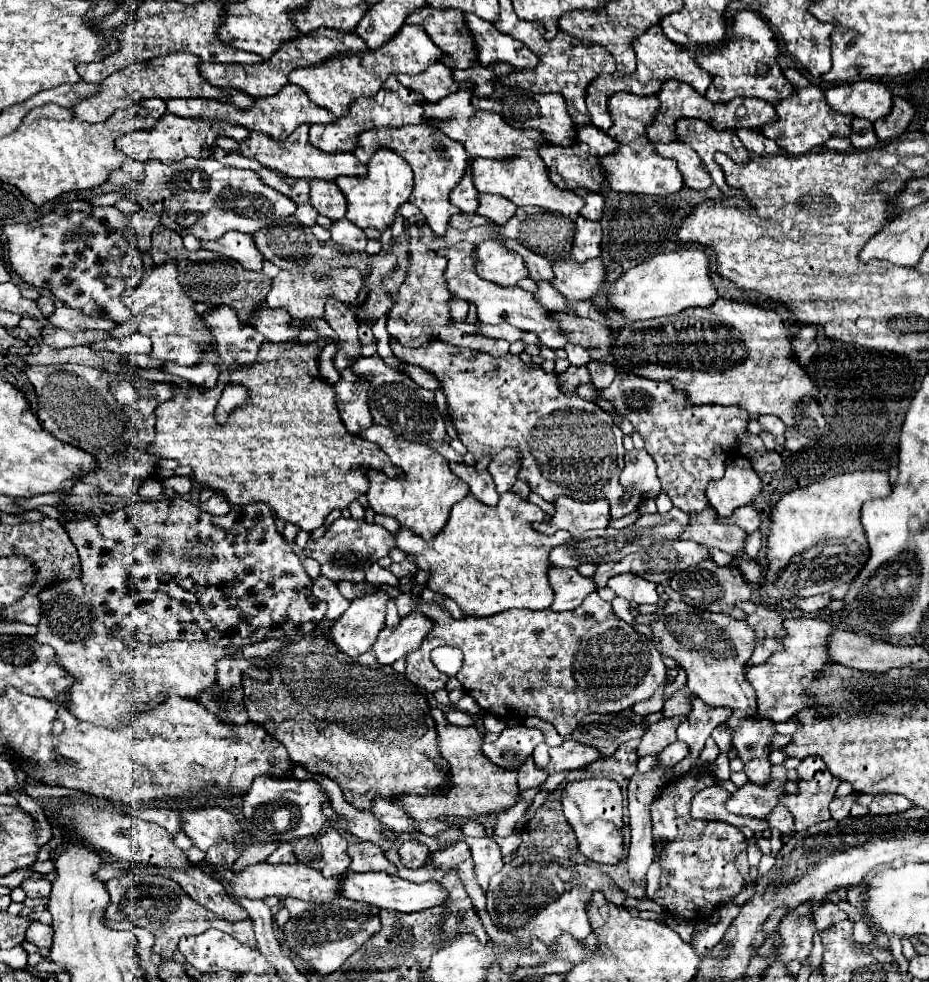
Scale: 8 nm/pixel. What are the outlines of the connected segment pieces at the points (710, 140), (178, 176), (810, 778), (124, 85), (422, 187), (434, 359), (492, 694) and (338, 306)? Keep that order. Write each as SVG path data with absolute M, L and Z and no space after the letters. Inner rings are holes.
M681 119L677 123L677 135L681 141L689 143L703 159L705 167L711 173L711 179L717 187L721 187L721 191L725 195L739 195L737 191L733 191L733 187L729 187L725 183L723 171L721 167L715 163L713 155L717 151L729 155L735 163L747 163L751 159L751 153L743 147L743 143L739 141L739 137L735 135L735 131L715 131L713 127L709 127L705 121L699 119Z
M183 159L181 163L163 165L163 163L147 163L145 165L145 179L135 185L129 193L131 199L137 199L141 207L151 209L155 203L163 205L163 217L161 223L179 233L179 235L195 235L199 241L215 241L221 239L227 231L241 231L241 233L255 233L271 223L275 223L281 217L293 215L297 205L281 195L279 191L267 187L261 177L255 171L249 169L237 169L231 165L223 165L215 159Z
M805 757L797 767L797 773L801 777L799 793L781 797L781 803L793 813L795 831L805 831L819 821L831 819L829 803L833 801L841 779L831 775L819 757Z
M167 55L165 59L157 59L157 63L137 63L131 67L125 67L119 73L113 73L109 79L101 83L101 91L73 107L73 113L77 119L87 123L99 123L107 121L117 109L131 107L139 103L141 99L159 97L159 99L219 99L233 103L237 109L251 109L255 105L249 95L241 95L237 91L221 91L219 87L213 87L199 71L199 59L193 55Z
M405 125L405 127L379 127L377 131L365 131L365 135L361 135L359 143L357 143L357 151L353 151L353 155L367 165L371 155L379 149L391 149L397 155L401 155L413 169L415 173L415 187L411 193L411 203L421 211L421 215L425 217L425 221L431 225L433 233L443 237L447 227L449 227L449 219L459 213L459 207L453 207L449 203L449 193L451 189L461 181L461 175L465 175L465 167L467 167L467 159L469 155L465 155L465 147L461 147L461 143L449 139L439 127L433 125Z
M393 339L391 351L397 359L411 365L419 365L441 381L443 393L447 395L447 407L455 417L455 429L459 433L459 439L469 449L469 453L475 455L477 461L483 455L489 455L493 459L505 447L513 447L513 449L519 449L517 453L521 455L517 479L527 481L531 493L541 495L549 503L555 503L559 495L573 497L577 501L607 499L611 503L613 519L633 513L639 507L641 503L639 491L631 491L631 501L627 505L621 503L621 497L625 493L625 487L619 483L619 475L625 467L621 429L615 425L613 417L605 413L597 403L585 401L577 395L563 395L559 391L557 373L545 373L541 365L523 363L517 355L511 355L511 353L505 357L491 357L487 353L453 347L443 341L433 341L429 347L421 347L421 349L409 349L409 347L401 347L401 343ZM557 425L565 425L565 433L555 433Z
M597 593L589 595L585 603L581 603L573 611L555 613L551 609L545 611L503 611L501 615L491 615L489 619L453 619L441 607L435 605L421 605L421 613L427 613L435 619L435 629L429 631L425 643L415 651L409 653L405 677L421 689L435 691L437 687L445 687L447 675L437 671L431 661L431 651L441 645L457 647L463 651L463 665L457 673L463 691L467 691L475 703L501 717L501 719L525 719L525 717L539 717L551 723L557 733L565 739L575 731L579 721L585 715L599 713L619 713L643 699L649 699L653 691L665 679L665 665L661 653L653 647L651 639L641 635L633 625L619 619L611 607L605 603Z
M331 299L325 305L325 321L329 327L337 333L337 355L335 355L335 367L337 371L347 369L353 359L361 357L361 339L359 339L359 321L355 317L353 307L339 303L337 299Z

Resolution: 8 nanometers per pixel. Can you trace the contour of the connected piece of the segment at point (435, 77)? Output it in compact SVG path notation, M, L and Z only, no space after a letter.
M437 63L437 67L431 67L429 71L425 71L425 75L397 75L397 79L421 93L429 103L437 103L439 99L459 91L459 89L469 89L473 91L473 83L471 81L463 81L463 83L457 83L453 79L453 73L449 67L445 67L443 63Z

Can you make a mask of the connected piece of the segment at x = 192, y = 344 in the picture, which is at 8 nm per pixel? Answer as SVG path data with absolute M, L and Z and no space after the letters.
M169 261L161 267L155 267L135 289L125 293L125 305L131 311L131 321L137 325L139 333L147 335L153 343L151 357L161 361L175 361L181 365L195 365L203 361L205 353L215 351L217 343L203 321L203 317L195 311L193 299L187 297L181 283L177 281L177 269Z

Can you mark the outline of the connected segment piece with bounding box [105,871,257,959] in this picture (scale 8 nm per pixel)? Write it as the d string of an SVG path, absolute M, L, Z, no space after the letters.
M129 871L121 877L109 879L107 883L107 891L111 895L109 907L105 911L107 919L131 919L135 925L141 925L145 929L149 929L155 935L155 953L161 957L173 957L179 939L183 935L199 935L207 929L221 929L233 937L239 937L241 943L249 943L251 947L257 945L255 943L255 935L253 935L253 921L245 919L239 923L231 923L225 919L217 919L209 909L201 907L199 903L195 903L189 895L185 895L181 891L181 885L175 883L173 879L161 877L161 875L149 875L149 873L135 873Z

